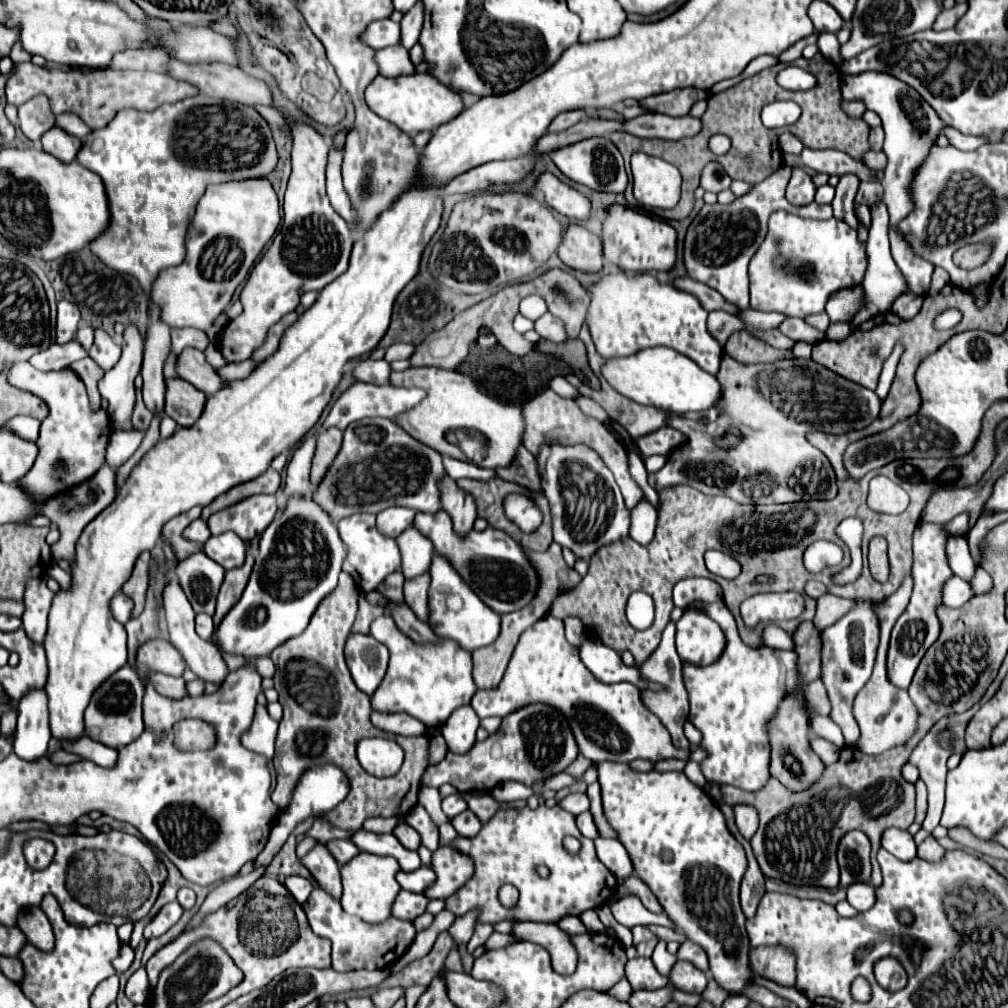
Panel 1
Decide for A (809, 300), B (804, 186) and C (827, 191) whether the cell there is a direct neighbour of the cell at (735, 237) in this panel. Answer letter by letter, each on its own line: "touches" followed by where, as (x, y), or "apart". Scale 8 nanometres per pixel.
A: touches (764, 237)
B: touches (791, 202)
C: touches (821, 204)

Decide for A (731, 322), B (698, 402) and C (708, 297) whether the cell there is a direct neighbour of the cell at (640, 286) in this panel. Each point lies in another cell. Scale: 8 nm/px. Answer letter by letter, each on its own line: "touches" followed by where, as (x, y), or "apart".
A: touches (710, 333)
B: touches (670, 348)
C: touches (690, 294)

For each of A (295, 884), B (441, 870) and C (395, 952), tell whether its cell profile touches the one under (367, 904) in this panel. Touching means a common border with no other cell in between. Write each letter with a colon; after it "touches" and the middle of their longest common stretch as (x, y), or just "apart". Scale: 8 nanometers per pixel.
A: apart
B: apart
C: touches (359, 916)

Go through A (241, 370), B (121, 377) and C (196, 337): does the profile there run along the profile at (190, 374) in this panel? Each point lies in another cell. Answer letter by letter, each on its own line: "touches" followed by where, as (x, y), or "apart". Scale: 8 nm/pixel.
A: touches (219, 376)
B: apart
C: touches (190, 346)

